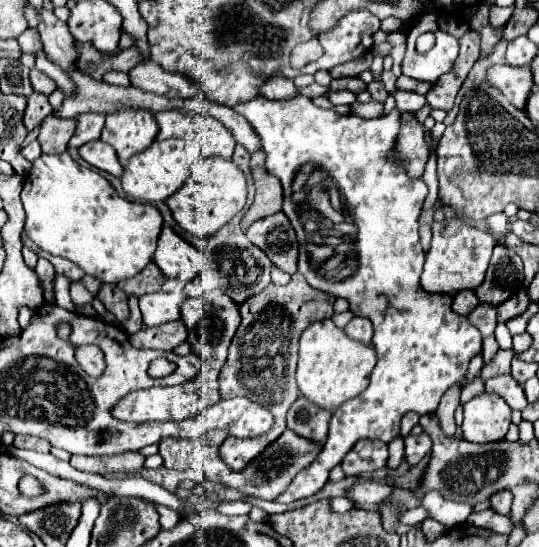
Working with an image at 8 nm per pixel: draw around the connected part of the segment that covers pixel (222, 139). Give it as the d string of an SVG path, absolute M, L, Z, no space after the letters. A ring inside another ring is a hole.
M160 111L156 113L156 121L160 127L158 139L186 139L196 141L200 145L202 157L224 157L230 159L234 153L234 137L232 133L220 125L220 121L208 115L186 115L180 111Z

